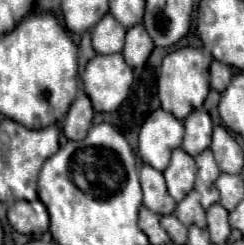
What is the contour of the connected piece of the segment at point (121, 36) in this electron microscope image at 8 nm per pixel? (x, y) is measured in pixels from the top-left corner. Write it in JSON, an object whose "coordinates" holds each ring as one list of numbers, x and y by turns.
{"coordinates":[[103,16,103,20,93,28,93,48,99,54,115,54,123,50,125,40,125,28,111,16]]}

